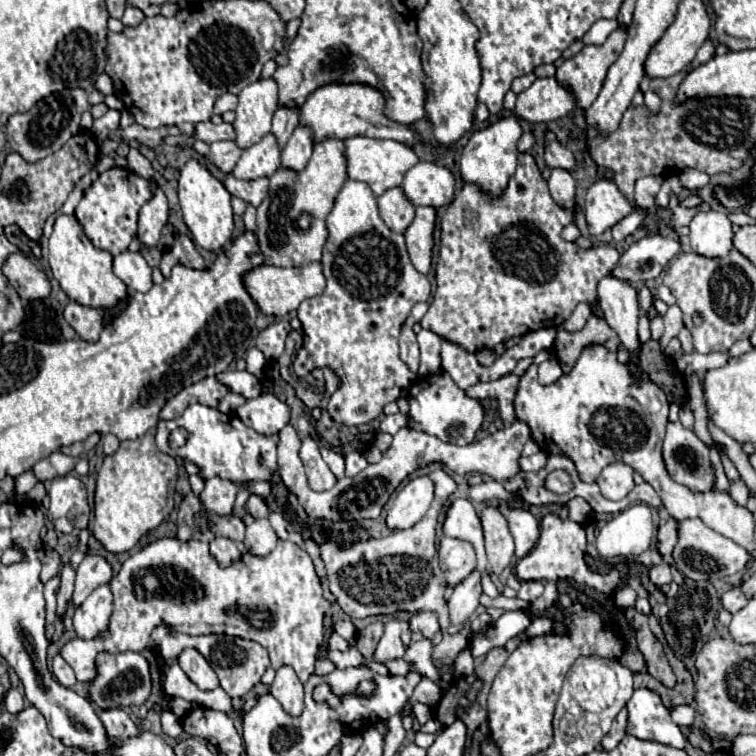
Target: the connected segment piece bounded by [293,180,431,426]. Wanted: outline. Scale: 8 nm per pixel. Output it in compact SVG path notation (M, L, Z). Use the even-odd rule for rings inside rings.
M347 180L339 192L331 214L327 216L329 238L323 248L323 274L327 286L321 296L307 298L297 308L297 318L303 324L303 346L293 360L293 372L297 376L307 376L315 368L333 370L341 384L329 398L327 412L335 422L357 426L375 420L383 406L395 402L403 388L409 388L417 376L399 358L399 332L407 320L411 308L417 302L425 302L431 294L431 284L425 274L417 272L405 250L403 234L391 232L377 212L377 198L365 182Z

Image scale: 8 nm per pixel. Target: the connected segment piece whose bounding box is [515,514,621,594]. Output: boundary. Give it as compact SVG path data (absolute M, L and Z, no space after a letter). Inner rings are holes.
M547 514L541 522L541 536L539 542L535 544L535 548L517 562L515 572L519 576L519 580L545 580L545 578L561 578L561 576L569 576L581 584L587 584L589 588L595 588L597 592L603 594L613 594L621 574L617 570L611 570L607 574L597 574L591 572L587 562L585 562L585 530L583 526L579 526L577 522L571 522L569 518L561 520L555 514Z

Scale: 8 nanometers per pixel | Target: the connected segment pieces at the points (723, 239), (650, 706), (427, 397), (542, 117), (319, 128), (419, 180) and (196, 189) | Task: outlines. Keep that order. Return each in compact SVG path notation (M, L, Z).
M699 212L691 224L691 248L707 258L723 258L733 250L733 224L723 212Z
M647 688L635 690L627 704L627 710L627 734L639 740L655 740L673 748L685 746L685 738L679 726L671 720L669 710L663 706L661 698L655 692Z
M447 372L417 380L409 390L409 404L411 404L411 418L415 420L415 428L419 432L431 434L443 442L451 442L457 446L471 444L483 422L481 404L469 398L457 384L453 384Z
M539 78L517 94L515 114L527 122L559 120L575 108L573 94L555 78Z
M329 84L325 88L317 88L307 102L301 108L299 114L299 124L311 128L313 132L313 144L319 144L327 138L337 138L337 140L347 140L353 136L369 136L369 138L391 138L397 142L403 142L407 146L413 146L415 134L409 126L391 122L385 114L385 100L381 92L369 86L361 84Z
M417 162L403 176L401 190L413 206L447 206L453 200L455 178L445 166Z
M189 160L179 176L179 204L183 210L185 224L193 234L193 242L203 250L217 252L229 244L235 224L233 224L233 210L231 210L231 194L225 186L211 176L211 172L199 162Z

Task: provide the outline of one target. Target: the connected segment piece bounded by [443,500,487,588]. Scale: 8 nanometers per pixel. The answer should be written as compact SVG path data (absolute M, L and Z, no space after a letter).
M455 500L447 512L445 526L443 526L445 536L465 540L469 542L475 552L477 552L477 570L481 572L481 586L485 588L485 568L487 568L487 556L483 548L483 528L481 528L481 518L475 512L473 504L469 500Z

